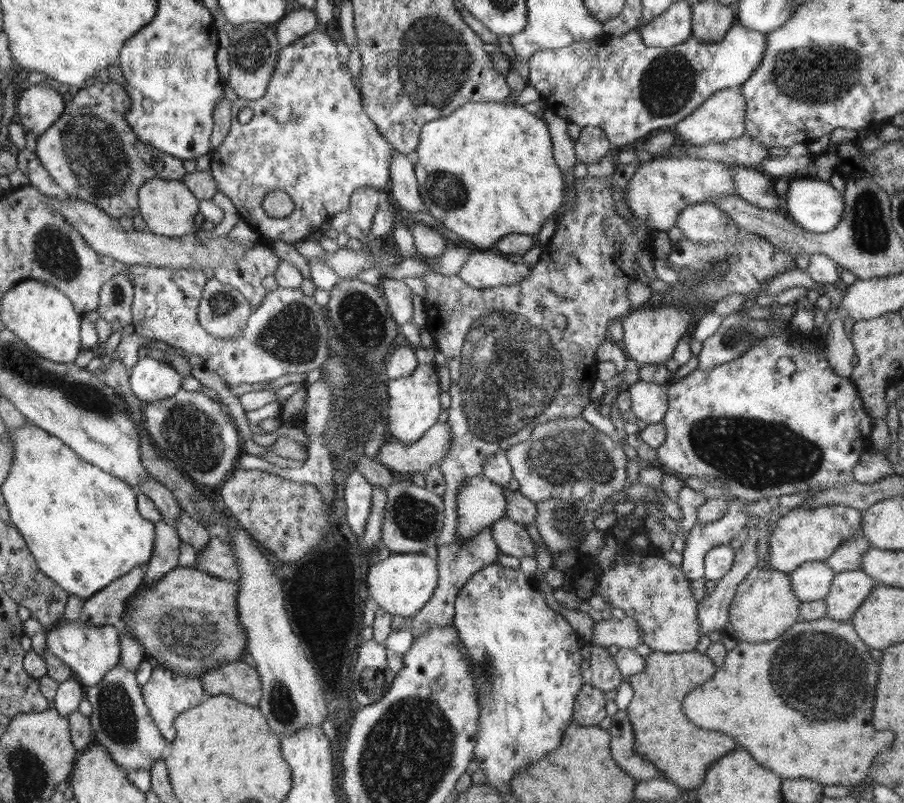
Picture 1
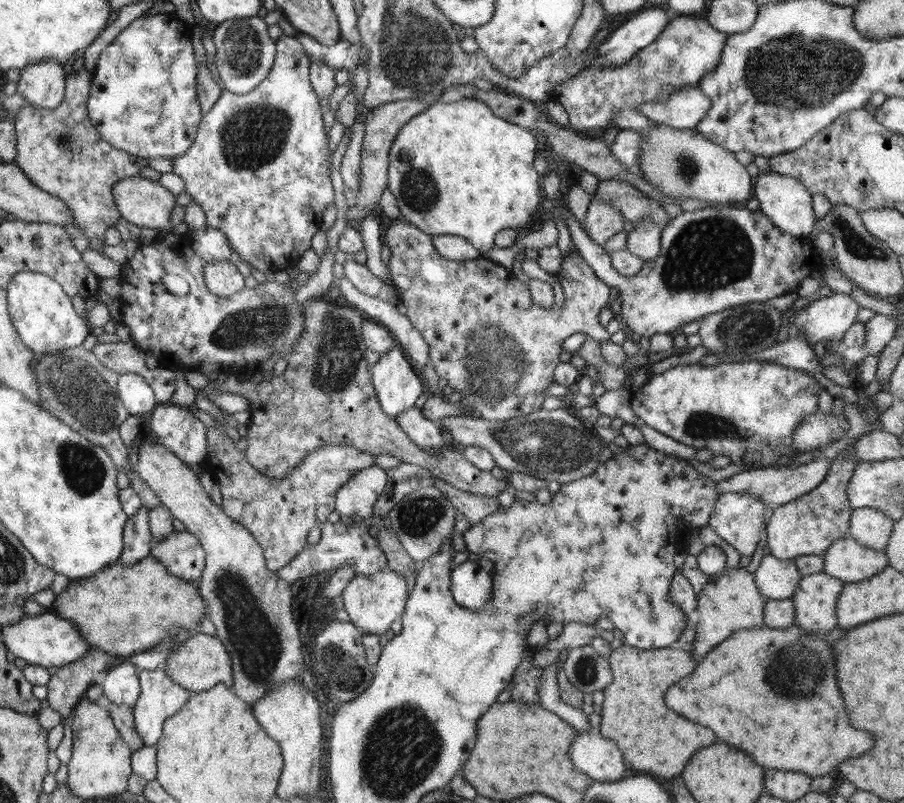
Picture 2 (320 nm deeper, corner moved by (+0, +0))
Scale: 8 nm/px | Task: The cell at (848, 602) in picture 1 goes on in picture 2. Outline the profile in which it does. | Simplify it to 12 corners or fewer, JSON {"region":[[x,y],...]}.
{"region":[[823,570],[803,575],[790,598],[793,624],[836,628],[844,585]]}

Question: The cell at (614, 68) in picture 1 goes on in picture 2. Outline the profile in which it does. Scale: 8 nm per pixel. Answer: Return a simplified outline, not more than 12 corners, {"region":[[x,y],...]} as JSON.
{"region":[[670,19],[626,64],[589,62],[550,100],[571,130],[699,86],[727,36]]}

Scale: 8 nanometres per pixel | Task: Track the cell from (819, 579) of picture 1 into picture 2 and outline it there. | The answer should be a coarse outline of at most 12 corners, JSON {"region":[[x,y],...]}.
{"region":[[762,557],[753,575],[772,600],[790,599],[802,578],[792,559]]}

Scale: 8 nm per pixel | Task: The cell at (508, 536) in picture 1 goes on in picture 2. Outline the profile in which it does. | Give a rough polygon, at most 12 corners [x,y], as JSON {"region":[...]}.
{"region":[[440,479],[438,487],[471,524],[500,506],[496,497],[464,492]]}

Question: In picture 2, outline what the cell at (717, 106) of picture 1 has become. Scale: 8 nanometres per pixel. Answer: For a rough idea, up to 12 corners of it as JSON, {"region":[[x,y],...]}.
{"region":[[696,86],[637,104],[656,123],[698,129],[711,100]]}

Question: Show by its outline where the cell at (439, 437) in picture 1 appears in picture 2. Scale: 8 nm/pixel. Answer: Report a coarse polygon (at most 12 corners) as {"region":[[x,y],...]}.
{"region":[[207,428],[207,471],[223,511],[284,568],[376,454],[315,448],[264,476]]}

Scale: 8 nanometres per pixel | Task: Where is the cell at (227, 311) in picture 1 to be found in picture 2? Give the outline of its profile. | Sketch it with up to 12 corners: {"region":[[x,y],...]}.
{"region":[[205,262],[213,295],[232,296],[245,288],[230,262]]}

